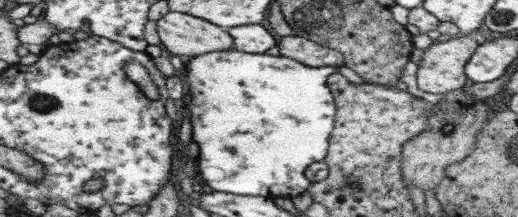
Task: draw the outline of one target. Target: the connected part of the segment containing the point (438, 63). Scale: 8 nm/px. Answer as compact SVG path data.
M463 33L444 42L432 43L424 49L418 65L416 78L419 90L430 94L448 95L455 90L464 89L470 83L469 76L466 75L466 66L478 46L480 45L472 37Z

